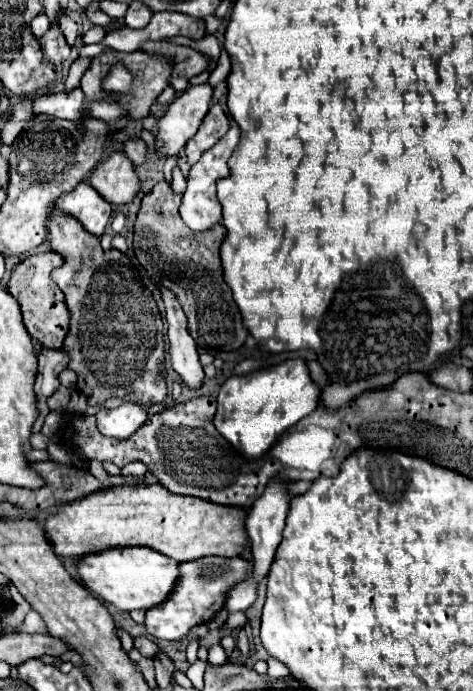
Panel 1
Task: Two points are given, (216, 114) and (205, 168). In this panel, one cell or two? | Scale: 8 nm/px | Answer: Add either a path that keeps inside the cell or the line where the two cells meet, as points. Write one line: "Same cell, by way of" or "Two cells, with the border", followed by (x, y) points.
Two cells, with the border (191, 165), (196, 164), (209, 148), (215, 147), (215, 144), (218, 144), (218, 141), (223, 136), (226, 136), (231, 120)

